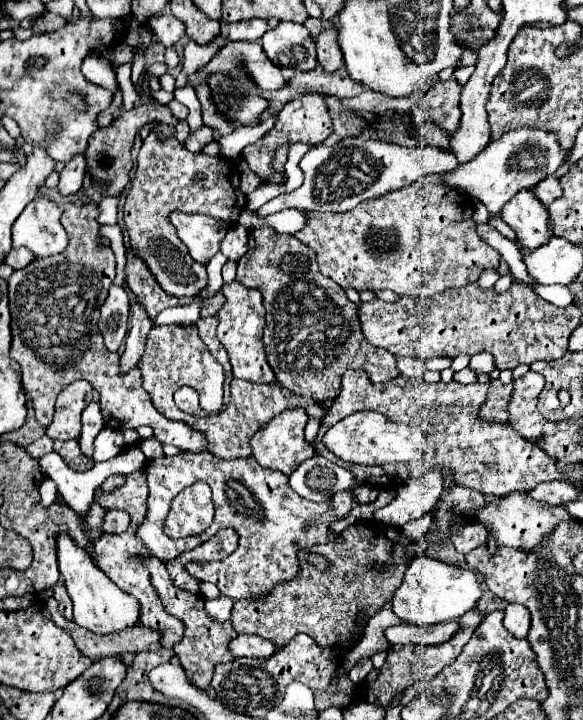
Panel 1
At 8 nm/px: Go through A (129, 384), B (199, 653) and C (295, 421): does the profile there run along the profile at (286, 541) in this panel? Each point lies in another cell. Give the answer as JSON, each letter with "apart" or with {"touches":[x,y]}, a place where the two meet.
{"A":{"touches":[195,452]},"B":{"touches":[159,559]},"C":{"touches":[268,468]}}

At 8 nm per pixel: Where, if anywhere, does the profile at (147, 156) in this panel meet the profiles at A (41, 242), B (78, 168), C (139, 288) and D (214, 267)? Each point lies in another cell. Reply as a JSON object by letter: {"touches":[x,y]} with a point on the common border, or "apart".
{"A":"apart","B":"apart","C":{"touches":[155,277]},"D":{"touches":[207,280]}}

